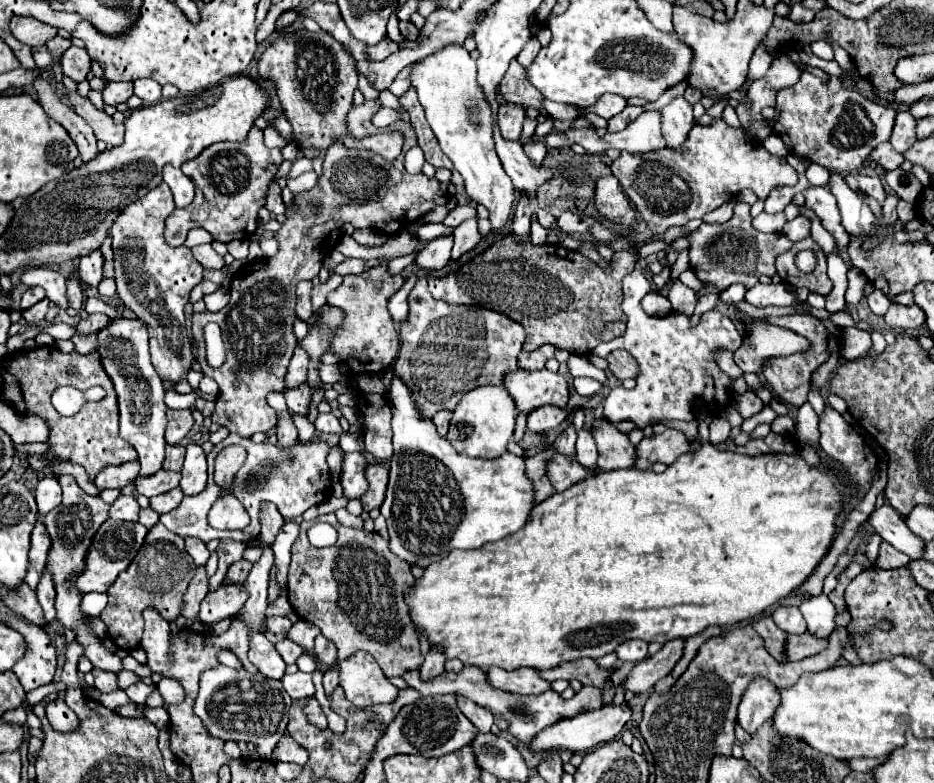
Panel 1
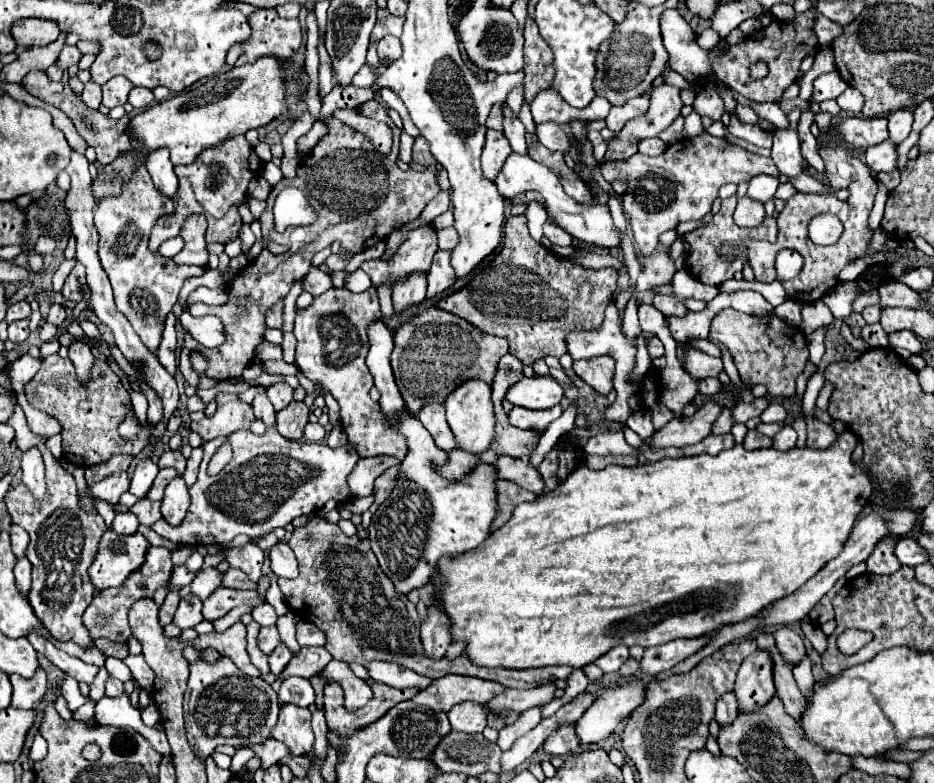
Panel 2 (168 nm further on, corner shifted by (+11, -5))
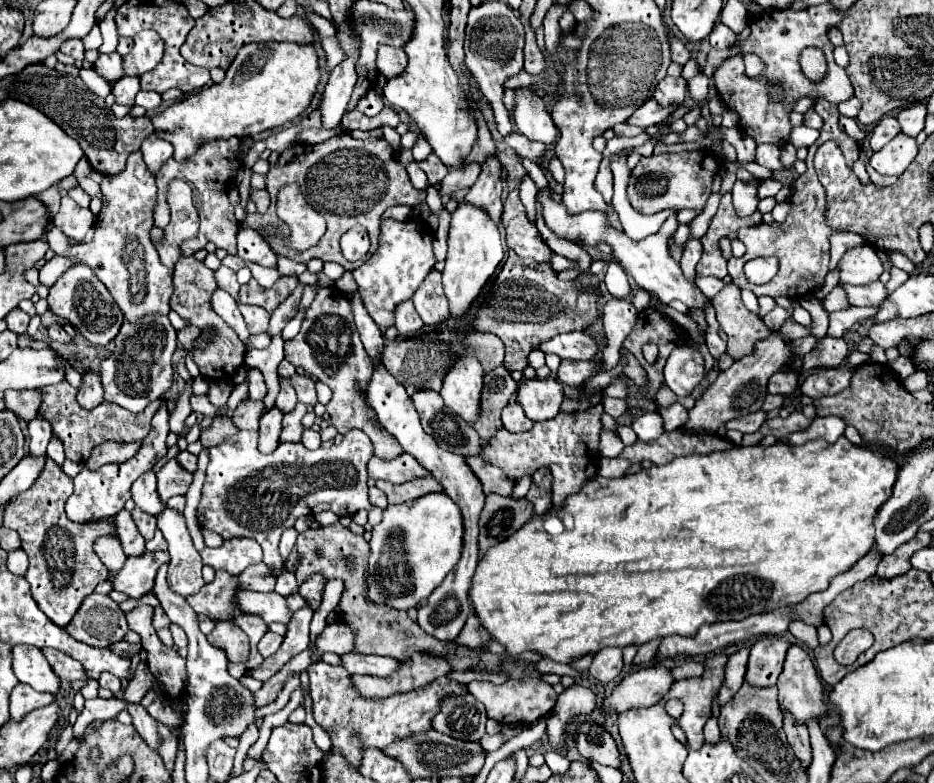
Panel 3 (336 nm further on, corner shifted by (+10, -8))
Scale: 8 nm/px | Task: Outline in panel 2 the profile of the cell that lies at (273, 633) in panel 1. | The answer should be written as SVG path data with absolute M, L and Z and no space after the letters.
M269 626L269 628L261 628L259 632L259 648L265 654L271 654L275 650L275 646L281 642L277 626Z

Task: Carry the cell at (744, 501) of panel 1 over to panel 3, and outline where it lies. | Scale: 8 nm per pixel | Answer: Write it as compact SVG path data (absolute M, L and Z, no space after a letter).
M842 435L836 443L816 439L800 447L776 443L770 447L732 447L728 451L718 451L710 455L678 457L666 465L652 465L650 469L642 469L638 473L622 475L616 479L596 475L594 479L586 481L586 485L582 485L578 493L570 495L564 505L552 507L548 511L548 515L556 515L562 521L566 517L572 517L572 523L564 527L560 535L550 535L544 529L544 517L532 517L530 521L526 521L526 525L522 525L522 529L518 529L506 541L490 547L482 555L472 577L472 589L468 593L470 605L480 625L490 633L494 641L504 645L508 655L518 657L530 651L538 653L544 659L566 665L586 655L594 655L606 647L640 647L652 639L664 639L670 635L694 637L696 629L714 621L742 621L742 617L750 617L754 613L772 611L782 605L796 605L804 601L810 593L824 591L834 575L848 571L860 557L864 557L874 547L872 519L878 507L890 497L892 485L896 481L896 471L898 465L894 459L866 447L856 447Z

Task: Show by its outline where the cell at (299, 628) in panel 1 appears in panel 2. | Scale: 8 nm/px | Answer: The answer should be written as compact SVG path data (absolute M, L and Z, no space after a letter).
M299 622L297 624L297 642L301 646L325 646L325 634L313 626L311 622Z

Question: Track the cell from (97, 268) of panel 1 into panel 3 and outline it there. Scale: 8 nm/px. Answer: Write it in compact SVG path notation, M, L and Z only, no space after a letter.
M86 265L70 267L54 283L54 287L50 289L50 295L48 295L48 305L50 305L50 311L54 311L58 317L68 319L92 345L108 345L116 337L116 333L124 321L122 311L110 297L104 283Z

